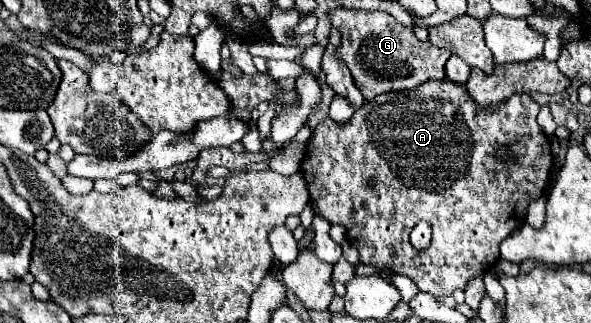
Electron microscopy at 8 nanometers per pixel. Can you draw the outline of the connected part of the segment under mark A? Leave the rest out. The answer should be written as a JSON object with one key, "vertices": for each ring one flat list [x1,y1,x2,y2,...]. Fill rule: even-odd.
{"vertices":[[428,80,428,82,420,84,418,88,414,88,414,90,380,94,374,100,364,102,362,108,358,108,354,112,354,116,352,116,352,120,348,124,340,126,340,124,336,124,334,120,328,118,328,120,324,120,322,124,318,124,314,128,314,132,312,132,308,144,306,144,304,160,300,164,300,174,304,176,306,186,308,186,308,194,310,194,310,200,312,200,312,210,316,214,322,214,324,220,342,224,346,228,346,240,352,246,356,246,360,262,364,262,364,264,370,262,376,268,388,268,394,274,404,274,420,288,420,292,426,292,426,294,430,294,434,298,450,296,458,288,464,290,470,278,488,272,490,266,496,264,496,260,500,258,500,252,498,252,500,242,506,236,510,236,516,228,520,228,520,224,526,222,526,208,528,208,530,200,538,198,546,188,546,182,548,182,548,176,550,176,550,170,552,170,554,162,552,162,550,138,542,132,542,128,536,122,538,112,540,112,540,106,528,94,514,94,510,100,502,102,500,106,488,108,488,110,480,108,480,106,476,106,472,102,470,94,466,92,466,88,462,84,452,84,450,80],[500,146,508,146,516,154,516,160,510,166,504,166,502,162,496,160,496,150],[368,180,376,180,376,184,368,186,366,184],[418,220,426,220,432,226,432,244,430,244,430,248,426,248,422,252,416,252,410,246,410,240,408,240,410,230,418,224]]}

